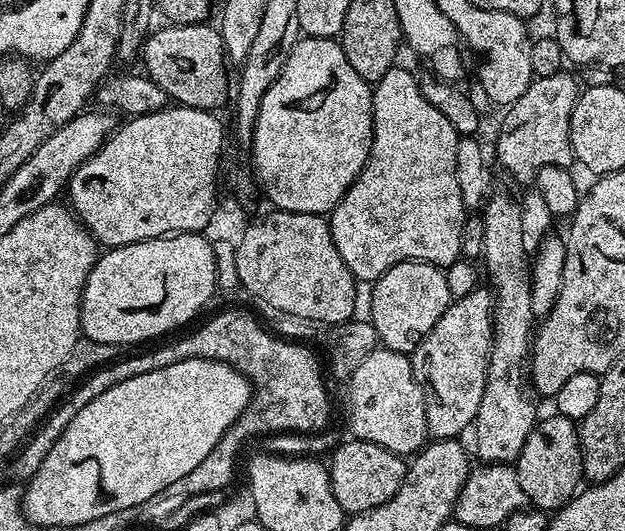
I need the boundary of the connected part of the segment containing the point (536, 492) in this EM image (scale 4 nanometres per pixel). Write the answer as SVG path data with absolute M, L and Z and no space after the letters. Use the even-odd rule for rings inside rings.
M551 414L547 420L546 417L539 419L532 434L528 434L528 442L524 442L524 450L520 450L516 471L526 499L533 507L547 514L563 508L576 495L584 480L579 425L557 414Z

